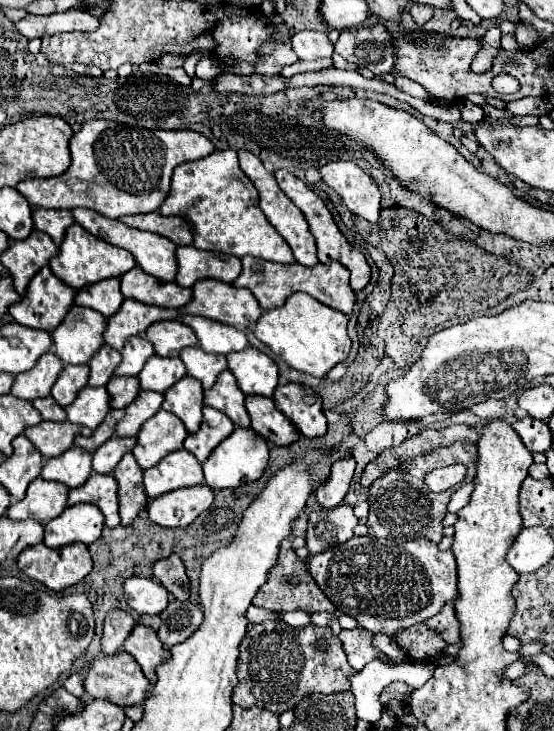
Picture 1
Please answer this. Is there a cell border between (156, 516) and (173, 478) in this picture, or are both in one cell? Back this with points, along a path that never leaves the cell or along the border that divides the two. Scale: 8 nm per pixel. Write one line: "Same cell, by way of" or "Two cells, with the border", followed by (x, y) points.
Two cells, with the border (148, 500), (159, 498), (161, 495), (169, 494), (171, 491), (181, 490), (184, 488), (204, 484)

